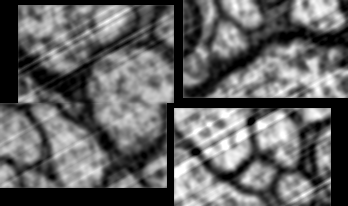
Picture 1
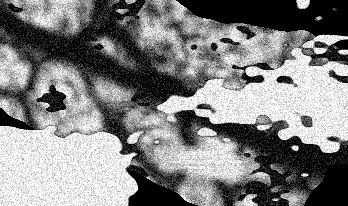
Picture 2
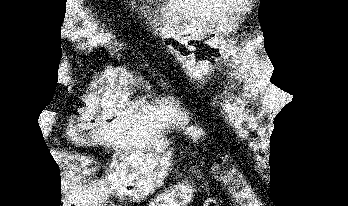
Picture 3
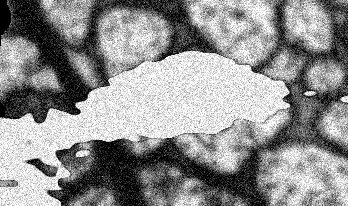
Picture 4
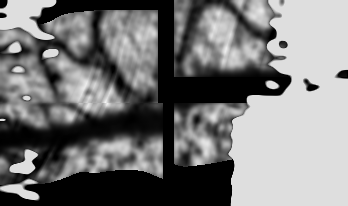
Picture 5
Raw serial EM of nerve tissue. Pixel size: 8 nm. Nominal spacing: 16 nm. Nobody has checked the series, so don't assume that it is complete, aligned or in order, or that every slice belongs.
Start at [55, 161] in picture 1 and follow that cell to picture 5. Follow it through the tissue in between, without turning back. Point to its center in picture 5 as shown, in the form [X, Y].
[95, 100]

